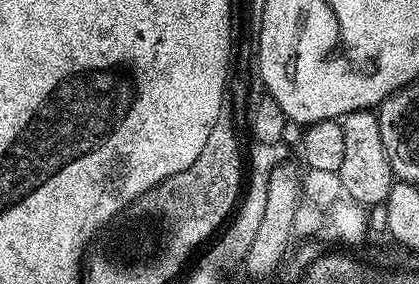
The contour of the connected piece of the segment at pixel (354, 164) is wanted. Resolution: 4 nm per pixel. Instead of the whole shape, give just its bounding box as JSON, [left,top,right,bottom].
[336,109,396,206]

